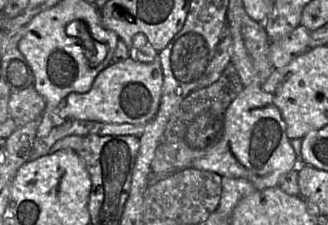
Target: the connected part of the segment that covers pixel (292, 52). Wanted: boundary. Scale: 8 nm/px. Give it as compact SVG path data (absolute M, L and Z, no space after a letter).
M301 24L279 41L270 42L269 56L274 68L282 68L309 49L310 31Z

